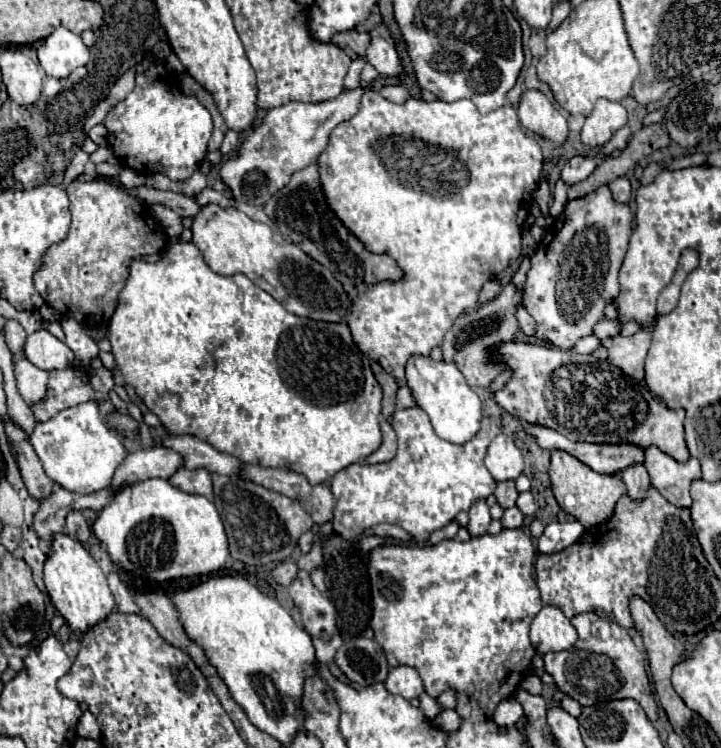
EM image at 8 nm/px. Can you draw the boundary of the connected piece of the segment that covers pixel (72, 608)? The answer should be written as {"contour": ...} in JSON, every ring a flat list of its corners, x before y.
{"contour":[[66,533,52,535,52,555,48,555,44,563,44,583,54,607,62,613,74,631,86,631,110,615,116,607,114,597,108,589,108,581,98,563,82,547,82,543,70,539]]}

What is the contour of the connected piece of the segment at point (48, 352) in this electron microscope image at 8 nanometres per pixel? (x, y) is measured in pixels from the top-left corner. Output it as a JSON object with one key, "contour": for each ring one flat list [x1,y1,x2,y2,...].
{"contour":[[44,329,28,335,24,353,32,365,44,371,64,369,70,365,70,347]]}

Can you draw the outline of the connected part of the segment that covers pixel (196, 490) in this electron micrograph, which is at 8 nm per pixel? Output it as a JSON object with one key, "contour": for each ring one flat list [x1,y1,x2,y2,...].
{"contour":[[178,469,170,479,168,479,172,485,176,485,178,489,186,491,186,493,194,493,194,495,202,495,206,499,214,499,212,495,212,477,206,469]]}

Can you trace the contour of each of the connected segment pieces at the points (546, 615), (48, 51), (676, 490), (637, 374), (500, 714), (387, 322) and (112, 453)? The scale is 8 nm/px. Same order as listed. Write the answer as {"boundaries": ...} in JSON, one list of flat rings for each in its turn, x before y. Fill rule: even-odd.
{"boundaries":[[[552,605,542,607,530,625,530,641,540,655,550,651,564,651,574,645,576,637,576,629,572,627,570,619]],[[58,27,38,47,38,59,46,75,62,79,68,77,76,67,82,67,90,61,90,49,84,45,80,35]],[[648,447,644,453,644,465,648,469,652,487,656,487,662,493,662,497,666,497,676,507,690,509,690,483,702,477,698,459,692,457,686,463,678,463,656,447]],[[640,329,632,337,606,337,602,345,608,349,608,363,620,367,632,379,644,379,644,359,652,339,652,329]],[[504,699,498,703,496,711,494,711,494,721,500,727,514,727,516,721,522,717,522,705,516,703,514,699]],[[368,89,368,91,364,91,364,95,360,99,360,111,354,117,350,117,348,121,340,123,330,133,330,143,324,149,324,153,320,153,318,161,320,161,320,183,324,185,324,195,328,197,328,205,332,205,332,211,340,217,340,221,344,221,344,225,348,225,348,229,352,229,352,233,356,233,356,237,360,237,360,241,364,241,364,245,368,245,368,249,372,249,372,253,388,253,390,257,396,259,396,263,402,269,402,279,398,281,384,281,377,284,361,282,356,285,355,291,350,293,351,303,344,321,348,323,358,349,366,357,380,363,386,373,390,373,392,377,398,379,398,383,404,383,404,379,406,379,404,367,406,367,408,359,412,355,426,357,426,355,430,355,430,351,434,347,440,347,442,337,454,325,454,319,458,315,478,307,478,295,482,291,482,285,486,281,490,281,492,277,496,277,498,273,502,273,510,265,510,261,520,257,520,253,522,253,520,227,528,217,532,193,536,191,538,179,542,173,542,161,544,161,542,149,540,149,538,141,520,127,518,113,512,105,504,105,504,107,498,107,498,109,482,115,470,99,446,103,440,99,424,101,424,99,410,97,404,103,392,103,392,101,380,97,380,93]],[[96,401,80,403,72,409,56,413,52,419,38,423,30,435,30,443,44,463,46,475,74,493,94,493,112,485,116,467,126,459,128,451,120,437,112,435,104,425]]]}

